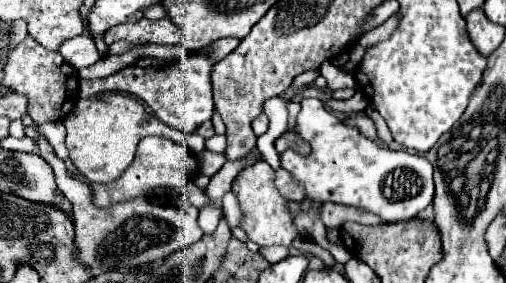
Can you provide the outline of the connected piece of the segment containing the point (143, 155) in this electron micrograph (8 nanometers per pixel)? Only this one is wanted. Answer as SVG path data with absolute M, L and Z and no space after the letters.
M146 136L140 140L134 164L130 164L124 176L120 176L116 182L110 184L90 184L92 202L98 208L108 208L116 202L128 202L138 196L146 196L148 190L152 188L182 188L186 186L188 180L192 180L196 172L198 172L198 160L188 146L158 136Z

